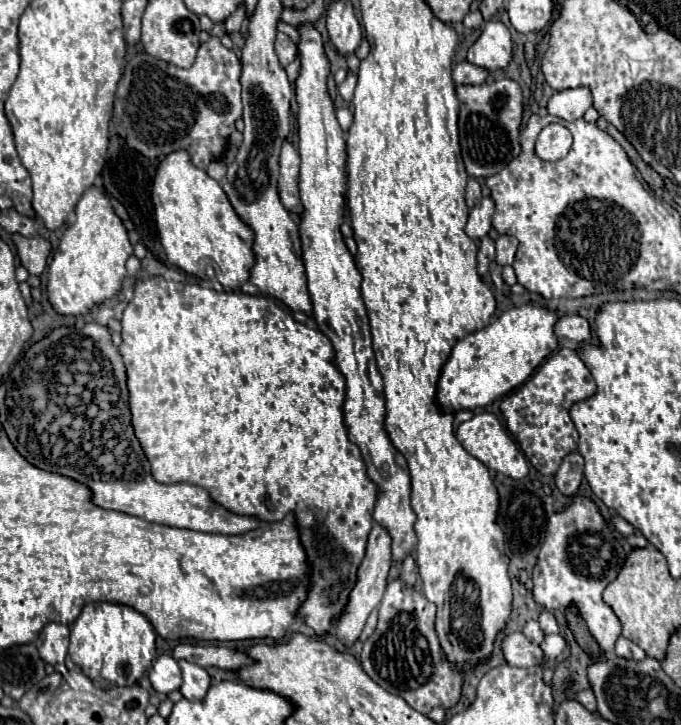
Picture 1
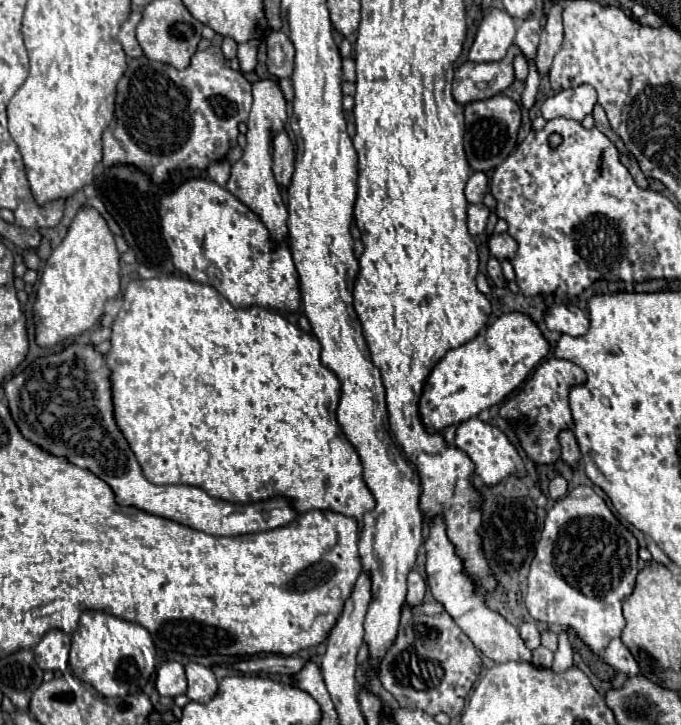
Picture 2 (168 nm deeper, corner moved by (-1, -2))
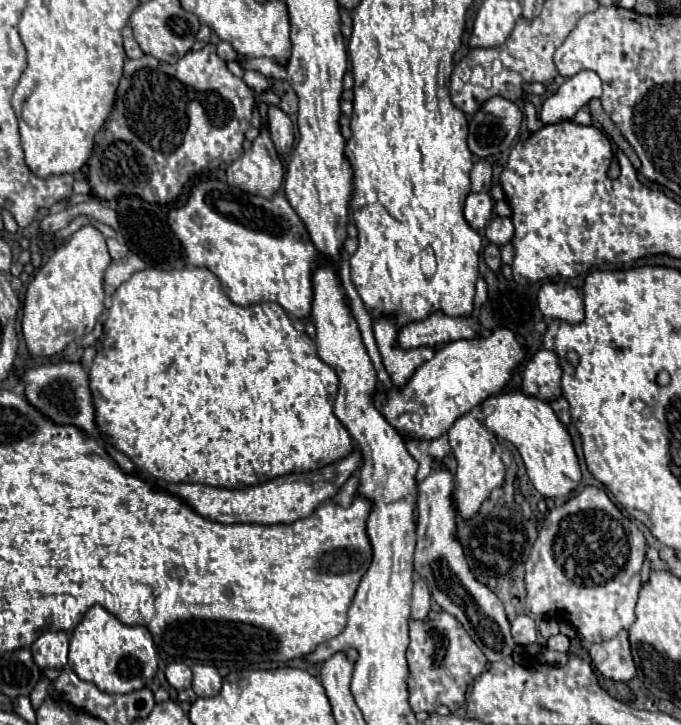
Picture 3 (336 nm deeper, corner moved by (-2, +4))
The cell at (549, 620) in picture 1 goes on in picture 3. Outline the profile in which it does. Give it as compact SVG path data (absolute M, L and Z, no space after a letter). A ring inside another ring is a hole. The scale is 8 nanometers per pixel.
M551 635L547 639L547 647L559 653L567 653L569 651L569 639L565 635Z

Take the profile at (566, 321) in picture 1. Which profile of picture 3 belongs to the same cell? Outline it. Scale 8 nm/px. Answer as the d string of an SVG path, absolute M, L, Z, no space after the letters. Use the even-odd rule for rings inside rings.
M545 283L539 289L537 303L547 319L561 319L577 325L585 317L583 299L569 283Z

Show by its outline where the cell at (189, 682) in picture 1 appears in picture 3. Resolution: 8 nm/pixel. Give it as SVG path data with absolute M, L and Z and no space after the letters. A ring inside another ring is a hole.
M197 663L197 665L191 667L191 671L193 671L193 691L199 697L211 697L211 695L219 693L221 675L219 675L219 671L215 667Z

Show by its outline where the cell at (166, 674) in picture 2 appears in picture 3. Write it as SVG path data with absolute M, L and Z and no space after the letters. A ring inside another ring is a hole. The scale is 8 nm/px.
M169 663L167 669L165 669L165 677L167 677L167 681L169 681L169 685L173 689L181 691L181 689L189 689L191 687L193 673L185 663Z

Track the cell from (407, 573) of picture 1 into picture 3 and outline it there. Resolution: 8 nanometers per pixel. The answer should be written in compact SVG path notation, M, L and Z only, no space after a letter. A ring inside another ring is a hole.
M417 579L413 585L413 601L411 601L411 617L413 619L425 619L431 609L431 595L427 589L427 583L423 579Z

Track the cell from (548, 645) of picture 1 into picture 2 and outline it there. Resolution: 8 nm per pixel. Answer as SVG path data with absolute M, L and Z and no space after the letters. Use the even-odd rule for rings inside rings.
M536 647L534 651L532 651L532 663L536 665L536 667L544 667L544 669L550 669L552 667L552 659L554 659L554 653L552 651L548 651L546 647Z

